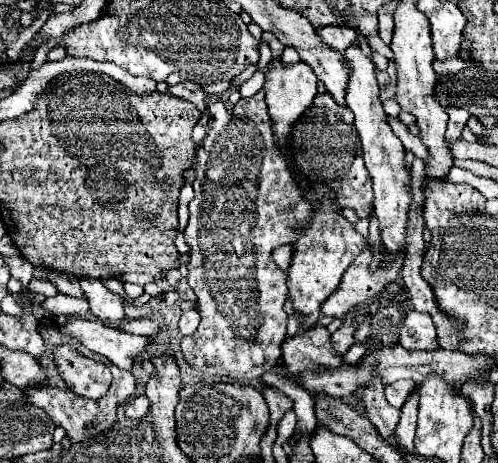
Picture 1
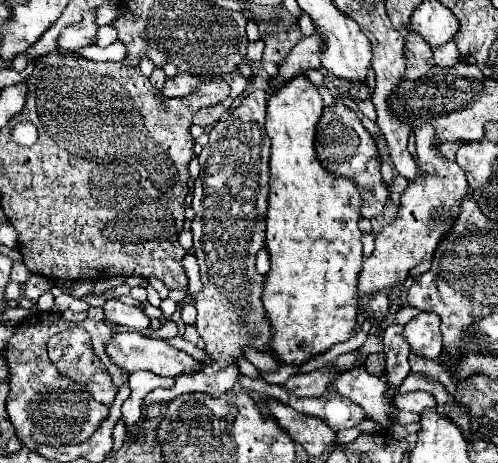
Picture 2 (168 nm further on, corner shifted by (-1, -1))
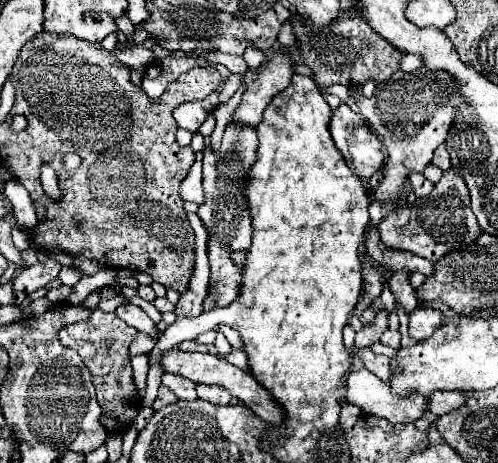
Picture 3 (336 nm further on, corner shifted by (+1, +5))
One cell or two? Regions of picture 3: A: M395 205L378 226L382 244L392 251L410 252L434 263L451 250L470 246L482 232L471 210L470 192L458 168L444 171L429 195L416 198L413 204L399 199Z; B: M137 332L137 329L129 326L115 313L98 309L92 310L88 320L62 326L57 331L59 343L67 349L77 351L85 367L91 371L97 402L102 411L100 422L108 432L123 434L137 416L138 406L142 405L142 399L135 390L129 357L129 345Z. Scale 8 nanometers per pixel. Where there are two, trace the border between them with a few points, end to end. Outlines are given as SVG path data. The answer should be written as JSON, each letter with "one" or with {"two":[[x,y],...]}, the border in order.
{"A":"one","B":"one"}

